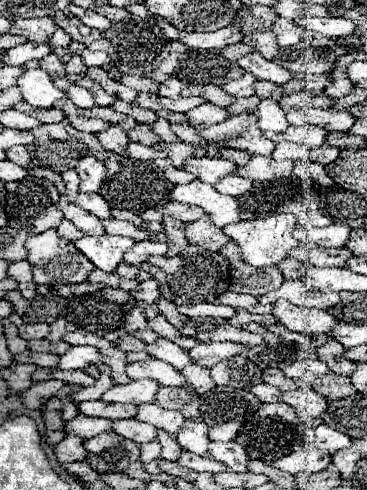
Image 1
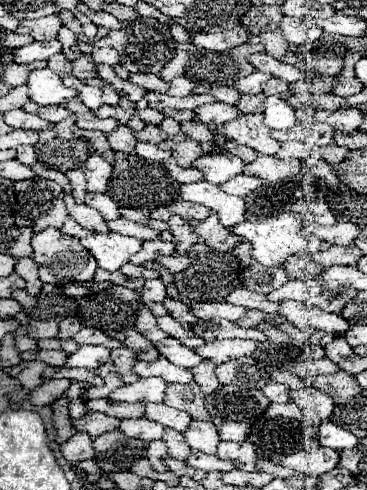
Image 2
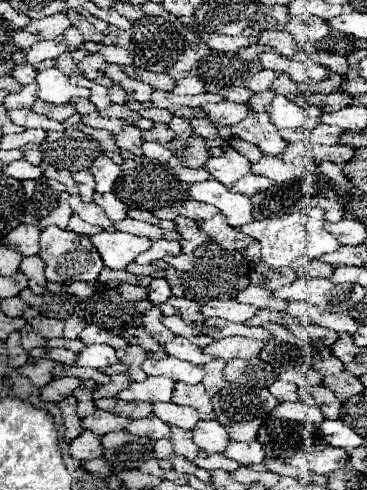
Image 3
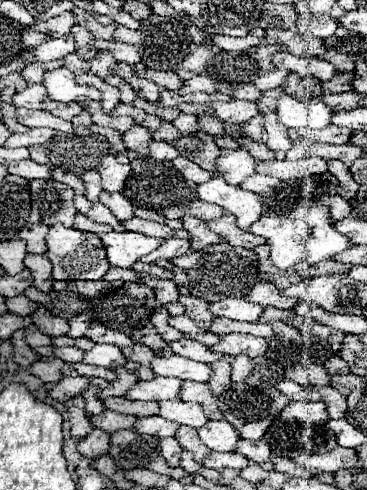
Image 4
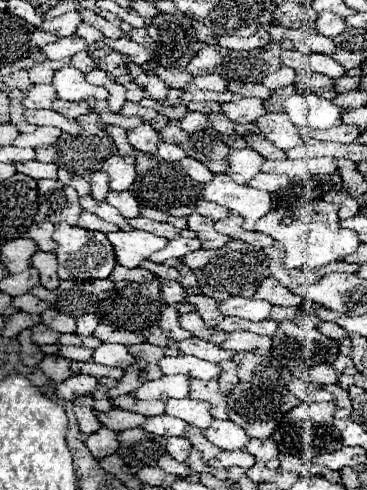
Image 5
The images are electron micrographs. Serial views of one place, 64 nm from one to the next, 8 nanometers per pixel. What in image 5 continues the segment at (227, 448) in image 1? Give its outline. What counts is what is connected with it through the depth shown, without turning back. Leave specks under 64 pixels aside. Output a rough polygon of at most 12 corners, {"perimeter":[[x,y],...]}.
{"perimeter":[[248,440],[246,452],[272,464],[278,448],[272,440]]}

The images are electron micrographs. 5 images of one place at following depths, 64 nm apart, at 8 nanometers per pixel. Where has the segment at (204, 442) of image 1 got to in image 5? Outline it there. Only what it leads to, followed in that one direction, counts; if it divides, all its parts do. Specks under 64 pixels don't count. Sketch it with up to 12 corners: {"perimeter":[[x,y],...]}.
{"perimeter":[[230,420],[202,434],[220,450],[244,450],[248,434]]}

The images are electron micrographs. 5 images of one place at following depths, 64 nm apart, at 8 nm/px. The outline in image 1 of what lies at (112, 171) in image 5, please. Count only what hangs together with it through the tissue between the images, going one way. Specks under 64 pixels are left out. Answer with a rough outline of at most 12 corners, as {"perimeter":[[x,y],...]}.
{"perimeter":[[94,156],[76,166],[80,192],[98,192],[106,178]]}

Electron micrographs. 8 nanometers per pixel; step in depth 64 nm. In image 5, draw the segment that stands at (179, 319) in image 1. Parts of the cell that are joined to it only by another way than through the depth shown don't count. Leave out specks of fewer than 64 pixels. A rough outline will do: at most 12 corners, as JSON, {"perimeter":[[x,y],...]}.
{"perimeter":[[196,294],[190,304],[208,328],[222,320],[212,298]]}

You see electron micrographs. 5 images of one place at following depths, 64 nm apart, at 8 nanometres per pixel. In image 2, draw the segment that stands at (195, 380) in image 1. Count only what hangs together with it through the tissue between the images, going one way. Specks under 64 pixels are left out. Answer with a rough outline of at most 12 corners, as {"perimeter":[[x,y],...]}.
{"perimeter":[[200,362],[192,368],[196,384],[204,394],[220,386],[216,382],[216,364]]}

